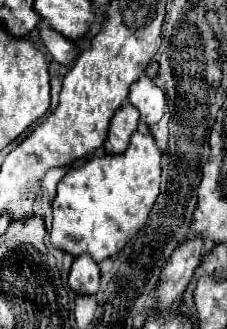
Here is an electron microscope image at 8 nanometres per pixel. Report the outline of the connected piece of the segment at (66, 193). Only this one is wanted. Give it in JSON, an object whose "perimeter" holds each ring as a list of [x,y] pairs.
{"perimeter":[[[136,131],[122,155],[94,157],[84,167],[70,169],[60,179],[58,193],[52,203],[54,221],[50,243],[76,257],[68,279],[72,291],[80,295],[96,295],[100,285],[100,269],[96,263],[118,255],[146,225],[148,213],[160,193],[160,155],[162,153],[154,137],[150,133],[142,135]]]}

